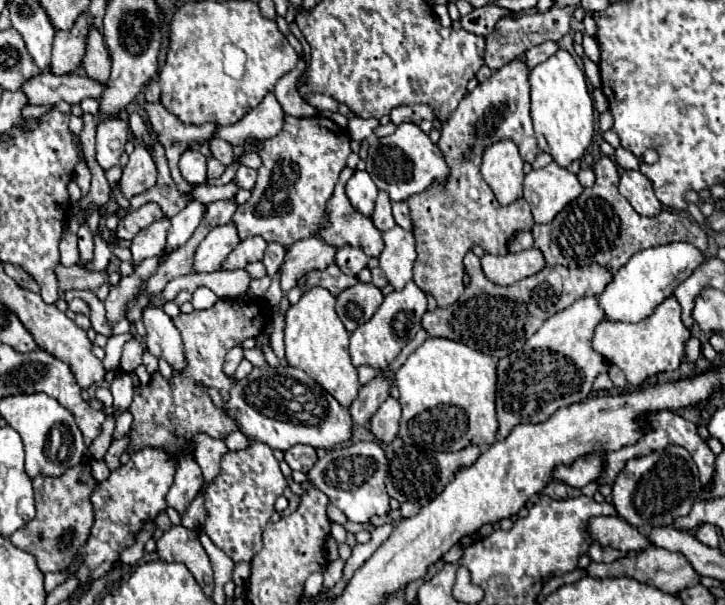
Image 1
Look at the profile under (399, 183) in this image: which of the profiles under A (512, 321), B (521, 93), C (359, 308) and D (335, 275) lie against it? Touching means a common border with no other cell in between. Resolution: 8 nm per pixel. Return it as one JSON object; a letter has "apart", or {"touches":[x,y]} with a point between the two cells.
{"A":"apart","B":{"touches":[435,180]},"C":"apart","D":"apart"}

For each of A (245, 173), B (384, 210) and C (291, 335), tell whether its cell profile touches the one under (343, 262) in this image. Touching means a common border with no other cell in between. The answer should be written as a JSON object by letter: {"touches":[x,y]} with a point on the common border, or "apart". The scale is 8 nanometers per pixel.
{"A":"apart","B":"apart","C":"apart"}

